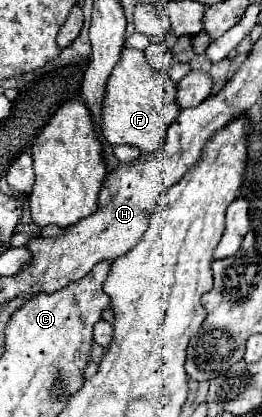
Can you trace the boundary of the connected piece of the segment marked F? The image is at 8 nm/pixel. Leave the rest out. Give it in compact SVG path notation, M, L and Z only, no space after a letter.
M125 48L121 60L113 68L105 88L103 102L103 136L109 144L129 144L139 148L141 154L161 152L165 146L167 130L179 116L177 84L165 74L153 70L141 50Z

